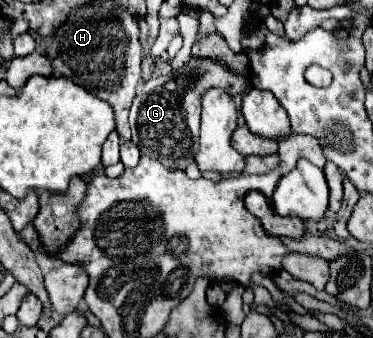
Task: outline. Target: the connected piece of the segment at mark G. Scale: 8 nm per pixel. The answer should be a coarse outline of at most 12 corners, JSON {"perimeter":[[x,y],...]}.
{"perimeter":[[213,58],[137,88],[141,154],[185,170],[199,150],[201,98],[237,96],[247,76]]}

